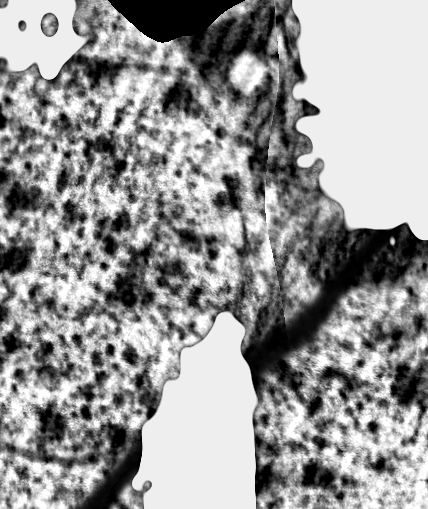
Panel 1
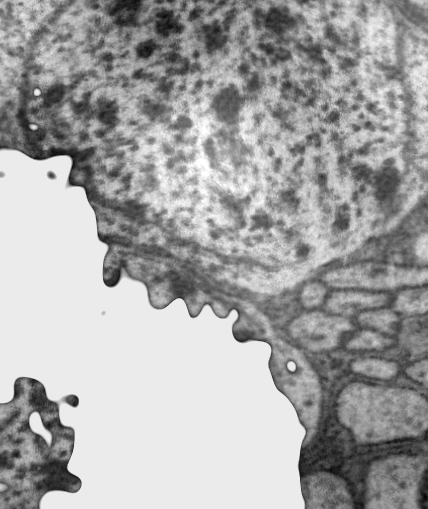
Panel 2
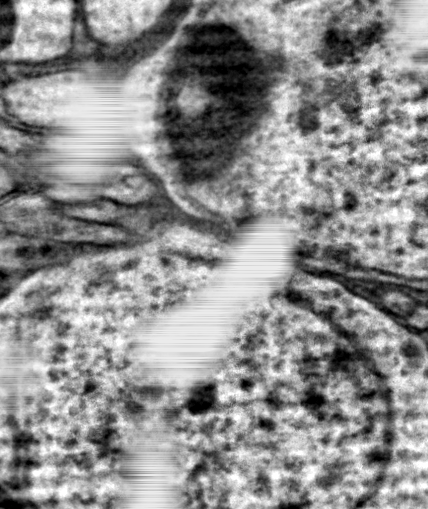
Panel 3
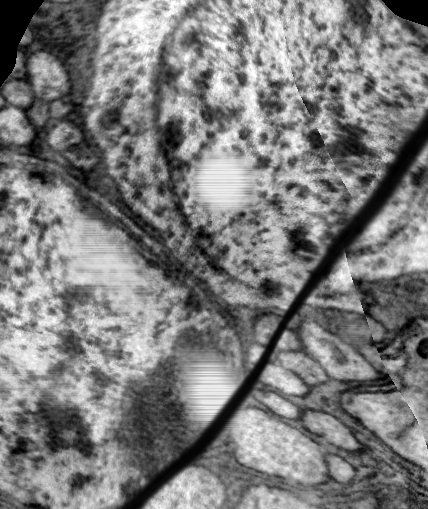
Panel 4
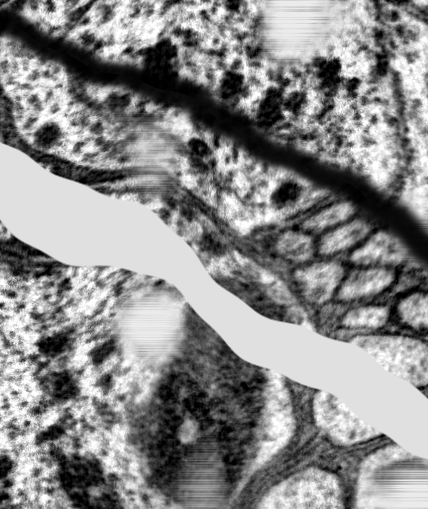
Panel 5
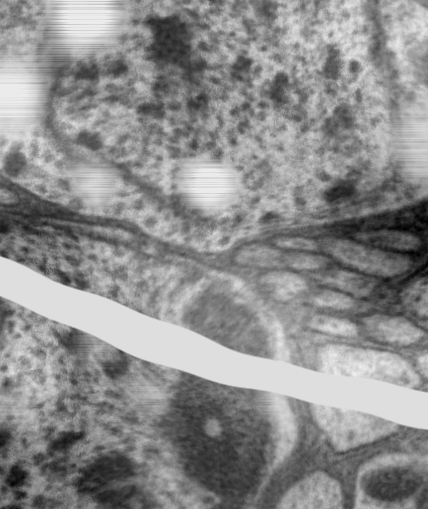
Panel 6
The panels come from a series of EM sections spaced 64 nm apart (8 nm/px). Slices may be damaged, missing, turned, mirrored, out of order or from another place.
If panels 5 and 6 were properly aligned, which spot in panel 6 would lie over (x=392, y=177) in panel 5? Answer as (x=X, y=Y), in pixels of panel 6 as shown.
(x=398, y=160)

